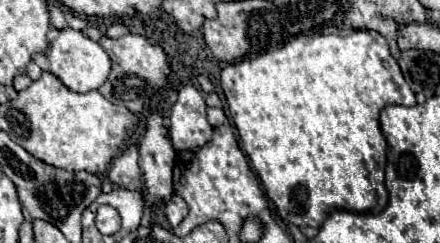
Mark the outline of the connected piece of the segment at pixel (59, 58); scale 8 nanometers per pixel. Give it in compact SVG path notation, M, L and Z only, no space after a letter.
M61 29L55 33L55 37L49 41L47 59L49 59L49 71L67 89L75 93L87 93L87 91L99 89L107 81L111 71L111 61L109 61L109 55L103 51L103 47L75 29Z

